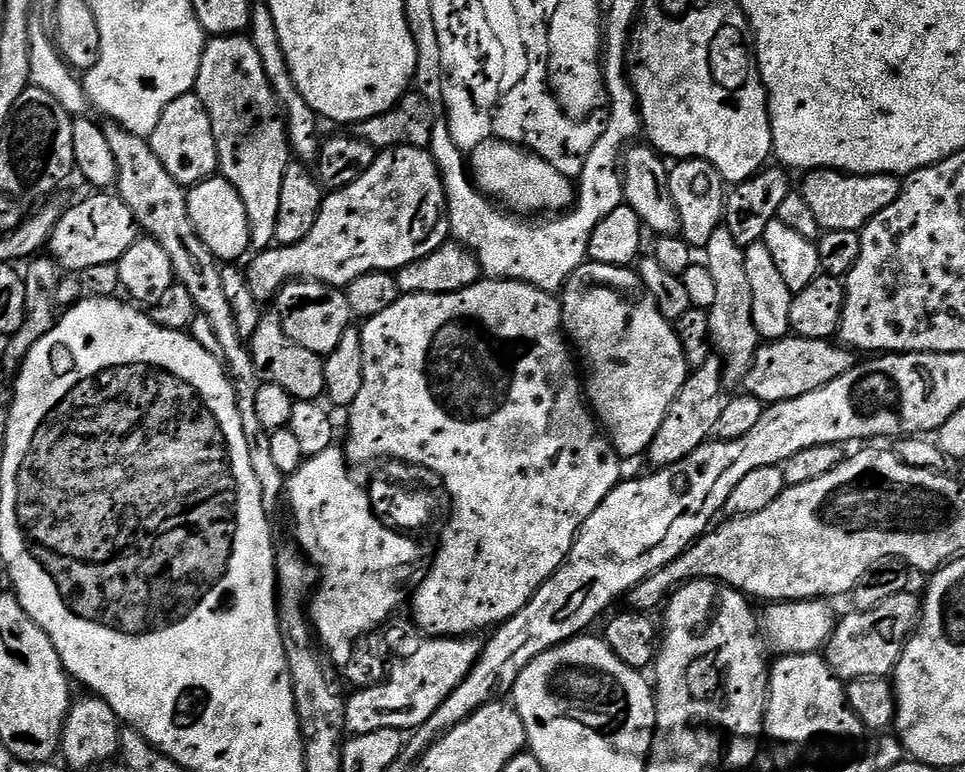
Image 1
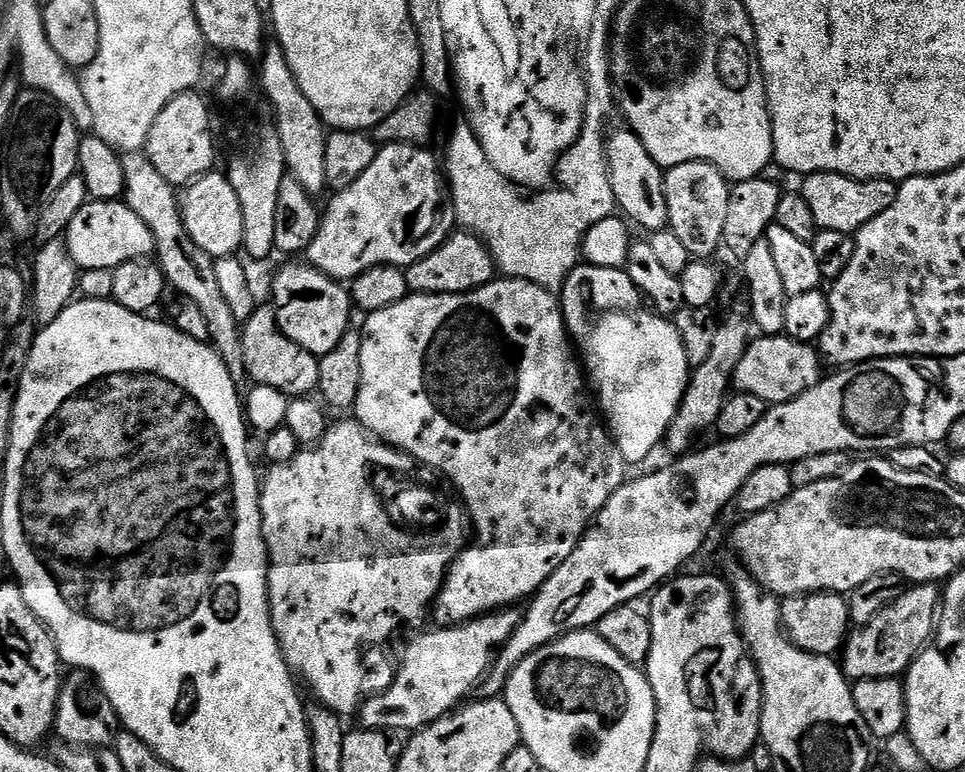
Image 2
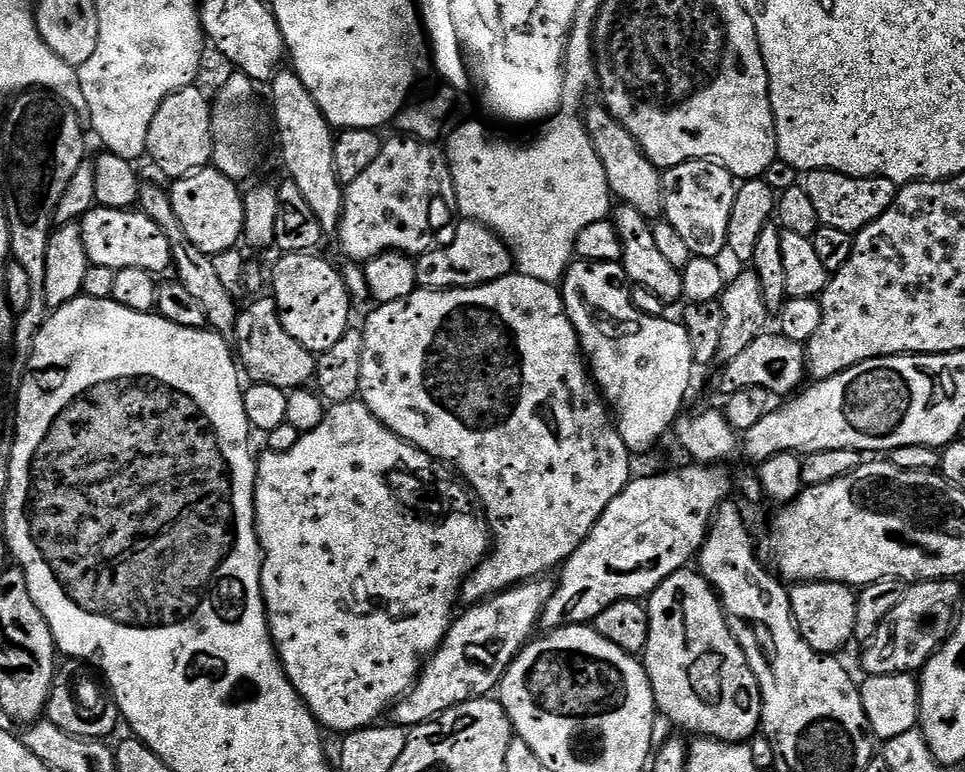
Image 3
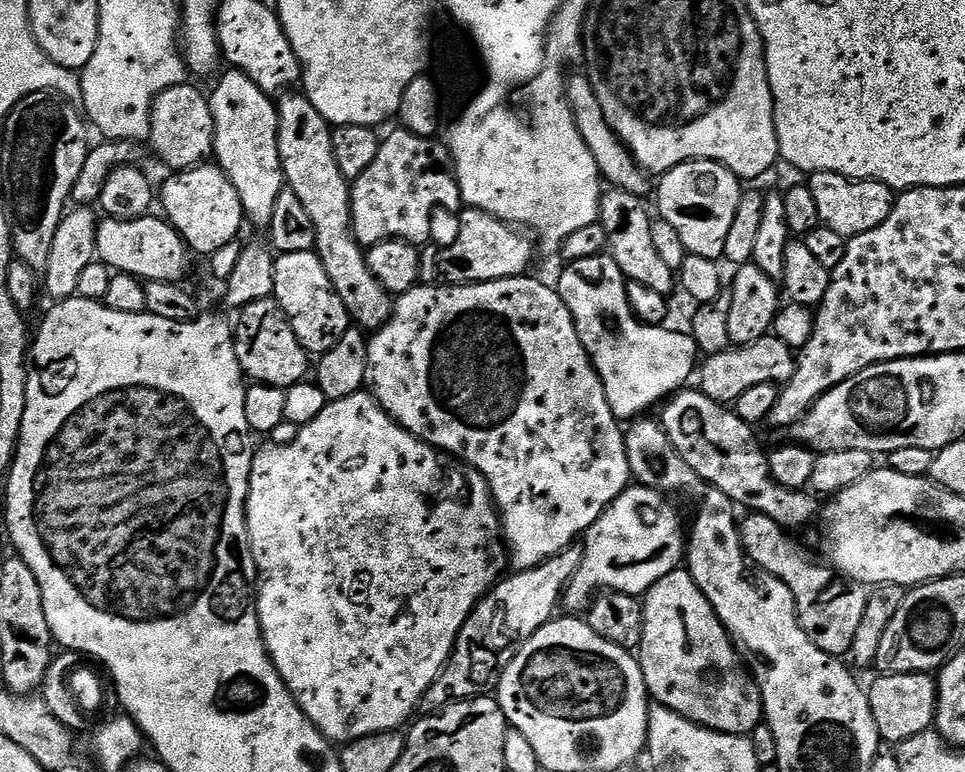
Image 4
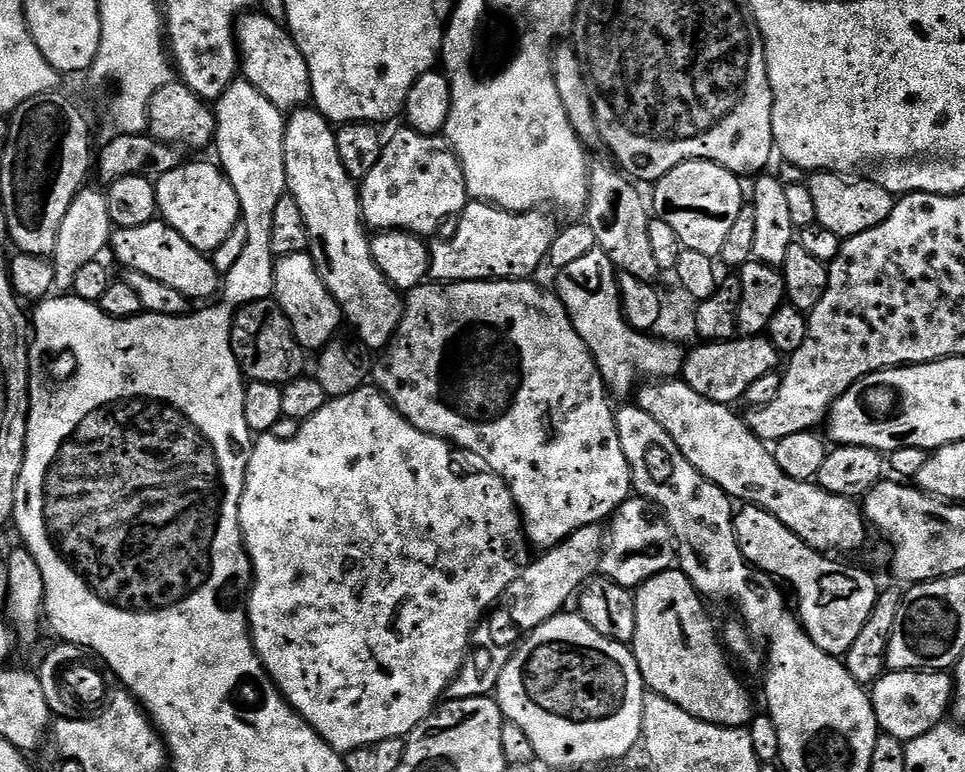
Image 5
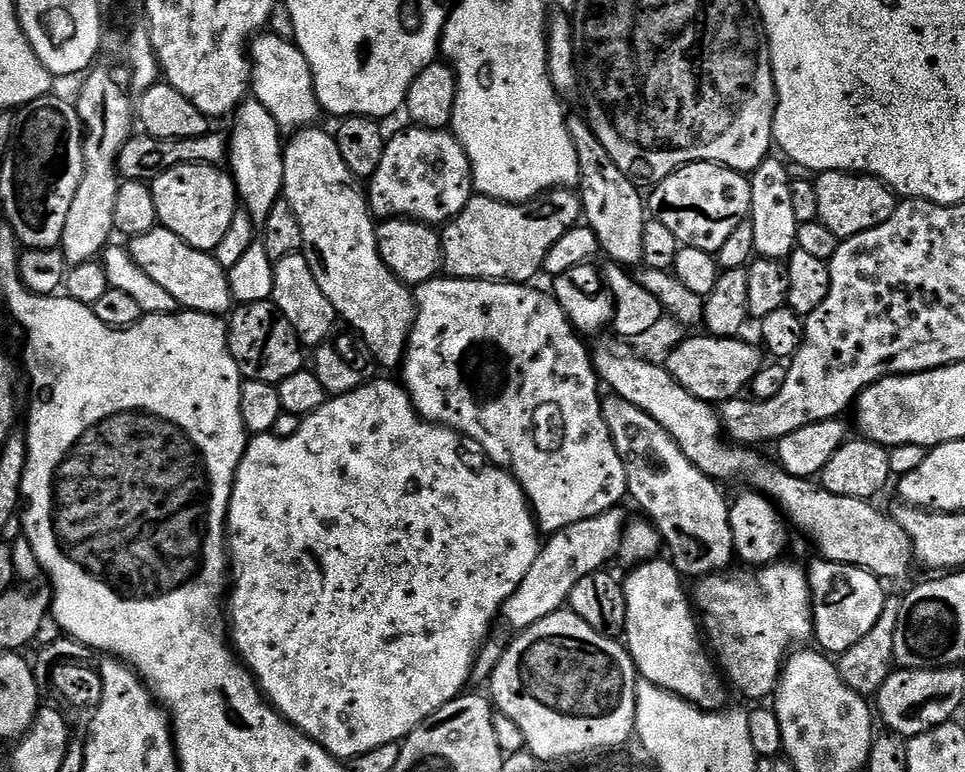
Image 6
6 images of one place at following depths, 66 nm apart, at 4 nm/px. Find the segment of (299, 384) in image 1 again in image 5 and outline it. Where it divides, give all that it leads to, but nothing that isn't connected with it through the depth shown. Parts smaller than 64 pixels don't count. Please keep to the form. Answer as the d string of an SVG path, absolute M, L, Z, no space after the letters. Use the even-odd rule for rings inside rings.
M275 299L250 302L236 311L233 318L232 349L241 372L249 381L283 386L305 375L305 349L300 347L298 338L294 338L294 330Z

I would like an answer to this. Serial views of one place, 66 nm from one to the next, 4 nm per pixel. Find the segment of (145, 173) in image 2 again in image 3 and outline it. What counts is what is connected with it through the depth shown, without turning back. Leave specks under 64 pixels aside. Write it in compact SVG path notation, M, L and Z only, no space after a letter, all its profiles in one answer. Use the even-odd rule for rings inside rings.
M145 183L140 190L138 208L139 211L145 212L151 220L158 222L162 234L166 234L172 251L172 268L175 279L179 280L182 287L201 304L202 314L206 314L208 319L207 327L219 336L235 337L238 304L232 301L233 293L230 289L222 286L222 278L218 278L218 274L214 271L212 257L206 255L202 250L198 250L198 246L194 246L194 242L190 242L190 238L186 238L186 230L182 230L182 226L174 214L171 195L165 189L163 192L156 184Z

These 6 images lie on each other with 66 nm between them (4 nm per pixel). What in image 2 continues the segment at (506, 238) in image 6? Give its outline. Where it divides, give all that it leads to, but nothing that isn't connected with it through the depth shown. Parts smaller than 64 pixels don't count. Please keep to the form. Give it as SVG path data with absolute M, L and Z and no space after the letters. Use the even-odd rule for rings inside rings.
M456 230L433 252L426 254L417 264L406 269L406 282L409 293L421 296L449 296L459 292L473 292L484 284L497 279L498 269L490 250L472 232Z

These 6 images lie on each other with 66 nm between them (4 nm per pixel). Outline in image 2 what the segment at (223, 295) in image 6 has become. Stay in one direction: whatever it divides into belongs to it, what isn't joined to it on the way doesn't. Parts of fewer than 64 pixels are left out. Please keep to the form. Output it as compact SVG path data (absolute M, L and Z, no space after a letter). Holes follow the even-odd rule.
M93 200L74 214L74 222L70 222L66 233L66 243L70 250L70 258L74 258L77 268L83 270L102 270L103 268L117 268L131 260L143 260L155 253L154 234L130 210L130 206L120 200Z

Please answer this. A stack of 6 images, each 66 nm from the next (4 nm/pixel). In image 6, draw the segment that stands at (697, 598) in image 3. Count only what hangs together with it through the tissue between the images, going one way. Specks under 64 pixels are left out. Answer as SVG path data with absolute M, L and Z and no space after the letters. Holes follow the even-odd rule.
M657 558L649 560L647 564L633 567L629 572L632 573L629 574L628 580L623 581L626 594L626 626L623 639L626 641L628 653L632 656L637 673L657 688L665 688L666 691L674 693L675 696L681 696L683 700L688 700L697 708L719 709L723 705L720 703L724 700L725 685L722 683L717 665L713 663L706 651L702 629L694 615L694 604L689 593L688 596L684 593L685 581L680 571L673 566L671 559Z

